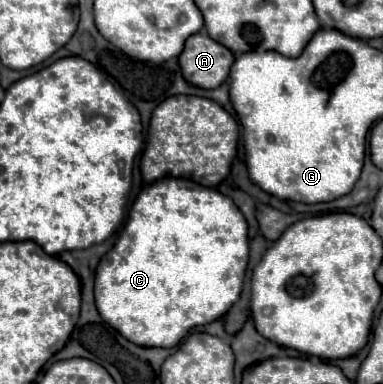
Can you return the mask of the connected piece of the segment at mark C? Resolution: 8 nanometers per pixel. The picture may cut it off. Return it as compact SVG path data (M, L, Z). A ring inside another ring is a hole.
M163 177L161 181L147 184L140 192L137 201L133 203L127 223L121 231L119 241L101 257L97 271L95 271L95 303L97 311L103 317L105 323L109 323L115 331L119 331L127 341L141 345L141 347L175 347L193 327L207 325L211 321L221 319L231 305L239 299L241 289L243 289L243 277L249 261L249 237L247 237L247 221L243 213L237 209L237 205L223 193L215 191L213 188L197 185L193 181L177 179L177 177Z

